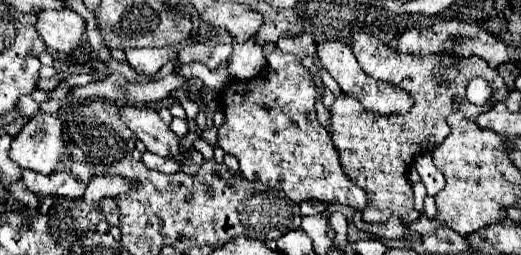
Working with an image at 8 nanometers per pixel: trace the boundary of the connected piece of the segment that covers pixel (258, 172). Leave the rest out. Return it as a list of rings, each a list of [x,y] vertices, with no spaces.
[[[274,43],[264,45],[264,57],[268,61],[268,69],[246,83],[230,81],[220,93],[220,103],[224,103],[226,117],[222,127],[218,129],[218,145],[240,161],[240,171],[246,179],[260,181],[272,189],[280,189],[296,203],[310,199],[324,203],[338,201],[362,211],[368,205],[368,193],[352,179],[348,179],[330,133],[320,125],[314,109],[316,93],[310,85],[306,67],[300,63],[300,57],[282,53]]]

